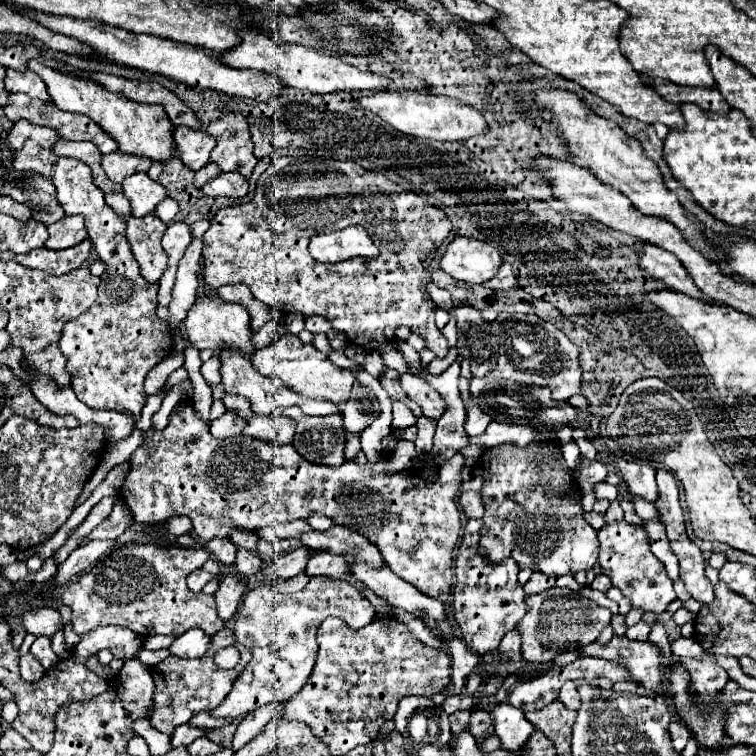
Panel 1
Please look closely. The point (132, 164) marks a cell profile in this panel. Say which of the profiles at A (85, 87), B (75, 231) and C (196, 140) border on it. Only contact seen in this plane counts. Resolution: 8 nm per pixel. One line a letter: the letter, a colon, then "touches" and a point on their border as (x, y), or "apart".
A: touches (136, 154)
B: apart
C: apart

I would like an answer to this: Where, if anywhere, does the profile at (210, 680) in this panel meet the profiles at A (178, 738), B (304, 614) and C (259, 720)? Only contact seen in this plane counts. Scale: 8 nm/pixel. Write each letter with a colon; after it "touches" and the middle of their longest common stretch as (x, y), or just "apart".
A: touches (178, 726)
B: touches (240, 672)
C: apart

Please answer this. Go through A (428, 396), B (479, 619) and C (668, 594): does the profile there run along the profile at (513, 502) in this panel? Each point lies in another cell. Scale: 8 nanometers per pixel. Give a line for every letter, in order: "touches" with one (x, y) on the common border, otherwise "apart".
A: apart
B: touches (487, 556)
C: touches (598, 547)

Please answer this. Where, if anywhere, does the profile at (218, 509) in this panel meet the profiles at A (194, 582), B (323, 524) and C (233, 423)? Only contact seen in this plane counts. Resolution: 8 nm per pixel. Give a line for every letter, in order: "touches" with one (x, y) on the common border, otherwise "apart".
A: apart
B: touches (321, 514)
C: touches (220, 438)

